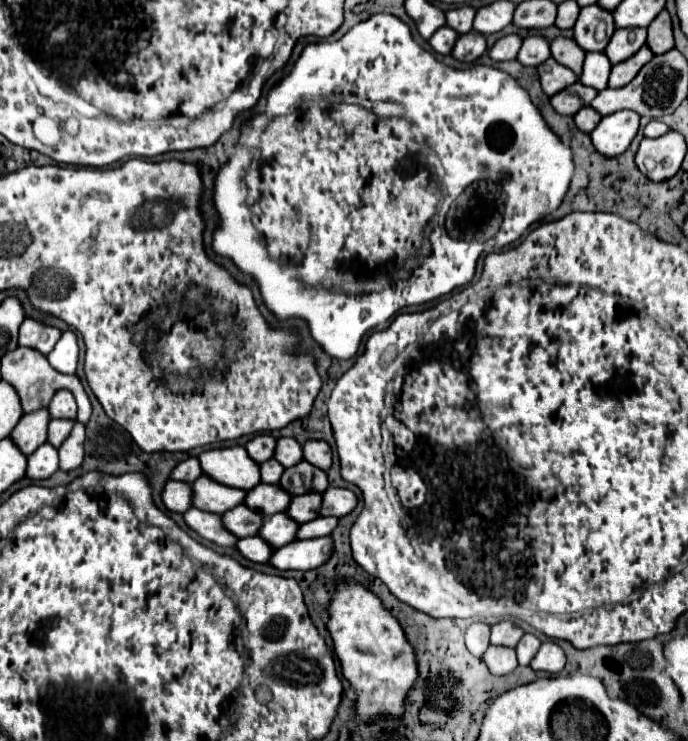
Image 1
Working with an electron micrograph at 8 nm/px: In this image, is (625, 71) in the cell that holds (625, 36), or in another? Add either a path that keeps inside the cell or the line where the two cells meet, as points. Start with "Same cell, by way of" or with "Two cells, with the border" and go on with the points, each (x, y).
Two cells, with the border (613, 65), (631, 58), (647, 43)

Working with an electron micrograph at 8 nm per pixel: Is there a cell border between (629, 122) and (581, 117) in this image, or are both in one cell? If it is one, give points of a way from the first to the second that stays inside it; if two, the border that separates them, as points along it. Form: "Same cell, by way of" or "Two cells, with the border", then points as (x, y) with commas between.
Two cells, with the border (590, 133), (594, 131), (594, 128), (596, 128), (596, 126), (600, 123), (600, 120), (603, 117)

